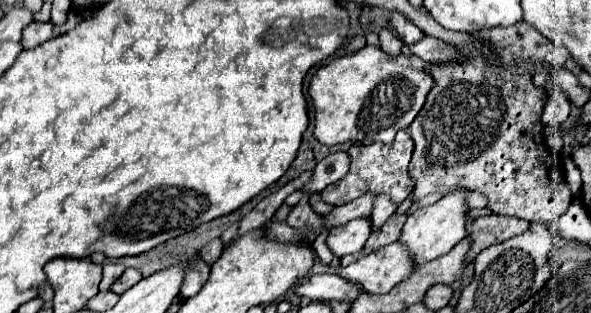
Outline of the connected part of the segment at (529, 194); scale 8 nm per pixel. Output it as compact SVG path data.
M518 22L508 28L482 30L472 36L478 44L460 48L464 54L464 62L432 64L426 68L426 72L434 78L434 86L426 98L426 104L408 128L416 144L410 162L410 176L416 180L412 192L414 202L432 192L448 194L454 188L464 188L482 192L488 198L488 208L492 212L500 210L500 214L518 216L528 222L532 222L534 218L560 218L572 204L572 192L566 182L562 158L556 158L556 154L552 156L544 138L546 126L542 124L542 112L546 104L546 88L534 86L532 76L538 64L546 64L552 68L564 66L568 54L566 50L560 50L560 58L556 58L554 44L550 44L546 36L542 36L534 26L526 22Z

